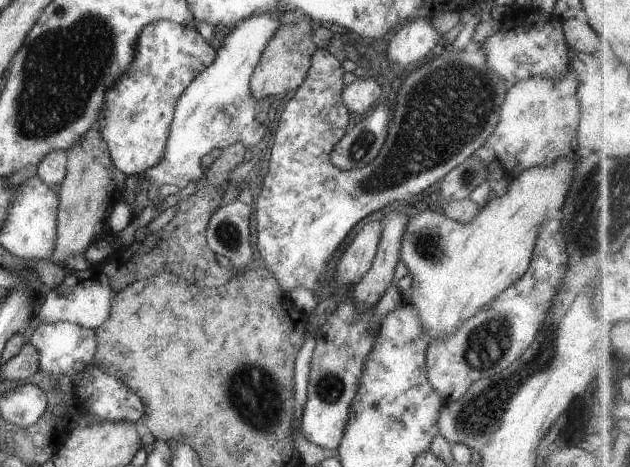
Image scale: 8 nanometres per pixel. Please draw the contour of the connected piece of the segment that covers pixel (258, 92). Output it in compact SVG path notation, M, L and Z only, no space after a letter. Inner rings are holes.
M309 19L300 20L295 24L282 24L277 33L268 40L268 45L262 52L260 63L251 75L249 88L254 99L270 97L284 100L304 83L311 66L311 57L317 45L312 41L312 27Z

